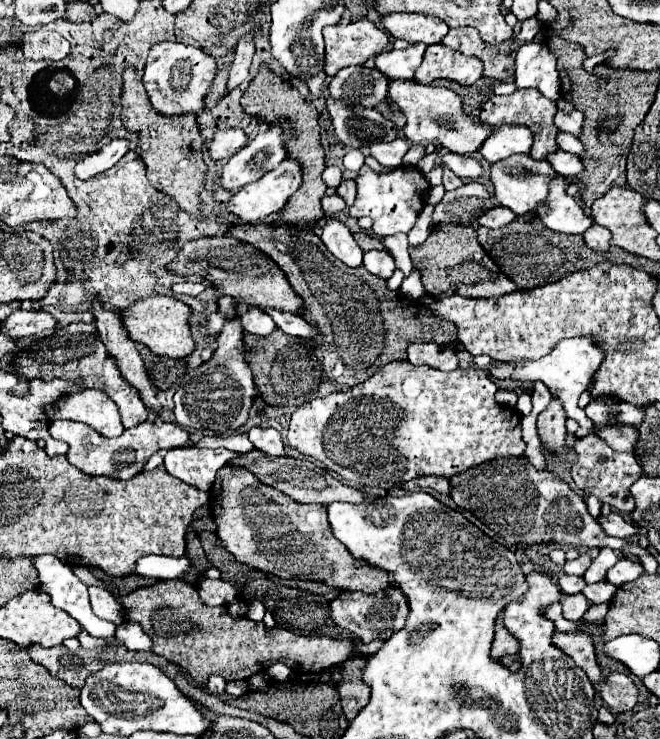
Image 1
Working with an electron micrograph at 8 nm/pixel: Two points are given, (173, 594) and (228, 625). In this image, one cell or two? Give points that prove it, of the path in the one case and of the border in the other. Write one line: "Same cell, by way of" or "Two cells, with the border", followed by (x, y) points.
Same cell, by way of (204, 615)

